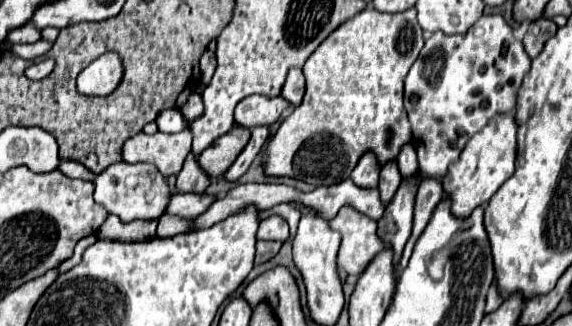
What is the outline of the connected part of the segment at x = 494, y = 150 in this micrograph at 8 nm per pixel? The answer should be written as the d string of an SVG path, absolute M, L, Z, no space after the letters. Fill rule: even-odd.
M495 114L487 126L477 132L465 146L459 162L449 168L449 174L441 178L445 194L451 196L451 210L457 216L471 214L475 206L489 202L499 186L515 172L517 156L517 118L515 114Z

